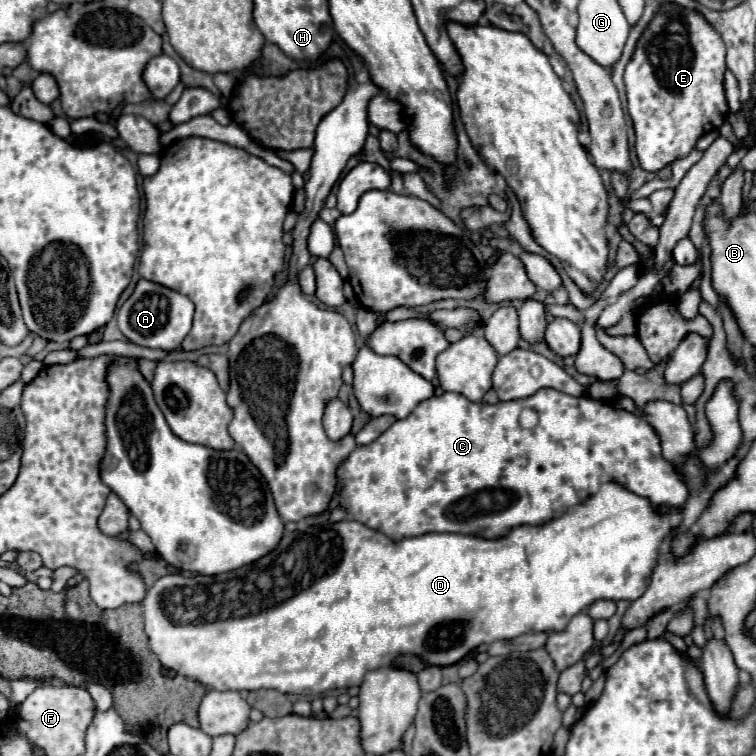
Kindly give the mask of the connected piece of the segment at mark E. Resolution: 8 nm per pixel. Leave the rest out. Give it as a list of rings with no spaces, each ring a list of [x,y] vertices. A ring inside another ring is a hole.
[[[674,2],[662,4],[638,38],[624,72],[628,114],[636,130],[636,154],[644,170],[662,170],[676,158],[690,154],[702,134],[714,130],[716,124],[722,126],[728,116],[724,72],[726,44],[706,18]]]

